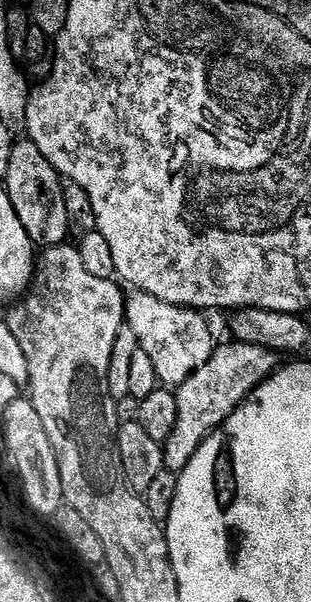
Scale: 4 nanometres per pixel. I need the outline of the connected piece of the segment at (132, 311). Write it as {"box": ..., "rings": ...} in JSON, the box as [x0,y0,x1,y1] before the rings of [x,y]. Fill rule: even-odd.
{"box":[124,289,216,388],"rings":[[[131,289],[125,295],[126,311],[124,322],[128,327],[128,334],[135,338],[137,349],[148,354],[155,368],[157,381],[164,387],[176,388],[181,385],[191,371],[203,366],[214,354],[216,341],[210,330],[190,330],[194,322],[202,326],[206,322],[205,313],[192,310],[189,306],[177,306],[168,304],[156,296],[152,296],[143,290]],[[162,310],[170,314],[170,318],[162,318]]]}

